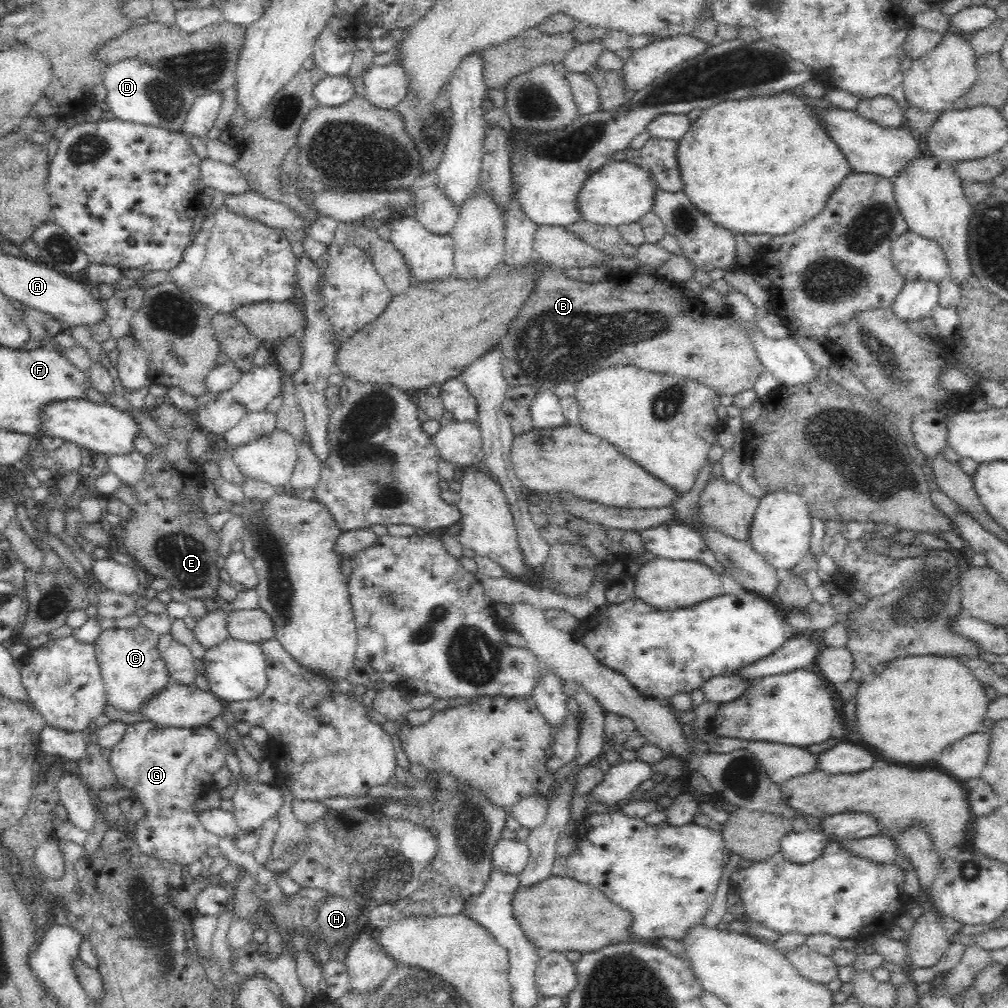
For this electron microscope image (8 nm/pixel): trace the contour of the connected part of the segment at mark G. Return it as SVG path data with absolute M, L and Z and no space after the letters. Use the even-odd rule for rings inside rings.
M144 720L126 724L124 736L111 749L109 760L117 786L126 788L144 807L144 818L131 826L134 840L144 854L162 861L184 865L200 859L209 848L218 847L219 838L208 832L195 811L195 800L215 788L214 774L226 764L225 748L219 734L208 725L192 728L163 727Z

